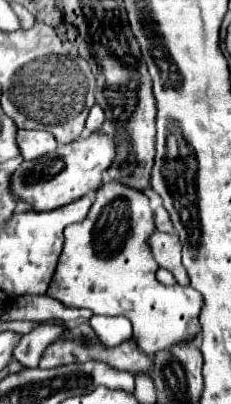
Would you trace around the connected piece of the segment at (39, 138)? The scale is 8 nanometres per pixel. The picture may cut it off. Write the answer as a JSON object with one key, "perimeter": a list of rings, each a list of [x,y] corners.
{"perimeter":[[[19,130],[17,142],[25,160],[35,160],[39,156],[45,156],[49,150],[57,148],[55,136],[45,130]]]}

